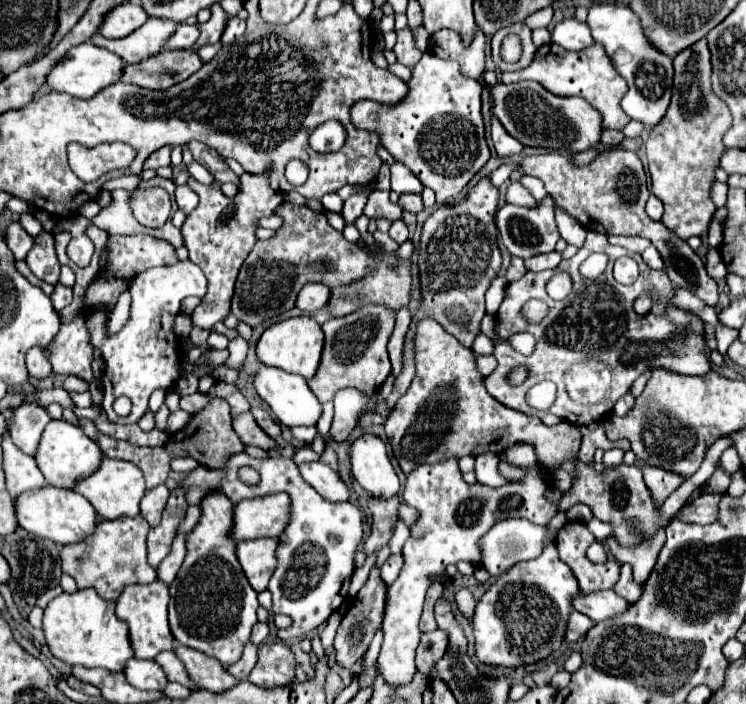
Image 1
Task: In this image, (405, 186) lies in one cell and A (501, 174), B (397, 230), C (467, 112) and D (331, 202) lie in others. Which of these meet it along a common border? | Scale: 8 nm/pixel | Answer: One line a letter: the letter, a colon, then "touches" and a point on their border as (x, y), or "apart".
A: apart
B: apart
C: touches (411, 173)
D: apart

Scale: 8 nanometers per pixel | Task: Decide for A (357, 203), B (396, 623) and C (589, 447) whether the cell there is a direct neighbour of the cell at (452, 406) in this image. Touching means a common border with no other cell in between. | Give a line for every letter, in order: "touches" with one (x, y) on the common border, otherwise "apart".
A: apart
B: touches (524, 443)
C: touches (581, 441)

